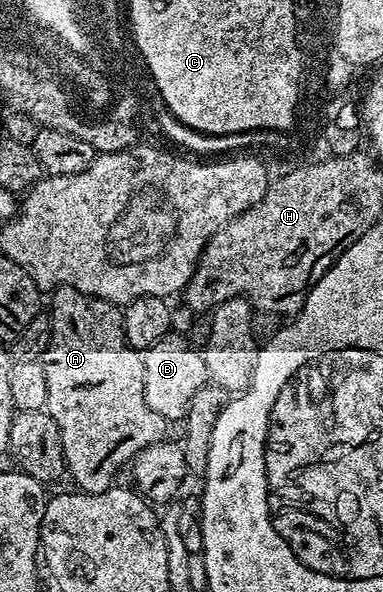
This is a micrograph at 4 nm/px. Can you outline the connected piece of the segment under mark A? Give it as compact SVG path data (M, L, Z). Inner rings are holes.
M57 287L50 292L51 308L49 314L51 316L51 340L49 341L49 349L42 357L42 365L45 369L45 386L49 392L47 398L46 410L53 417L53 421L57 421L57 429L61 433L61 445L65 453L65 461L67 462L66 474L71 475L71 479L76 483L80 492L92 495L93 493L105 493L116 482L115 474L118 473L119 467L126 468L128 464L134 460L135 456L141 454L146 447L154 443L164 442L163 435L169 427L169 420L161 417L161 413L153 413L153 409L149 409L149 405L145 401L145 365L140 352L131 347L127 343L125 337L125 329L123 328L123 313L116 304L106 303L104 299L98 299L92 295L81 293L72 287Z

